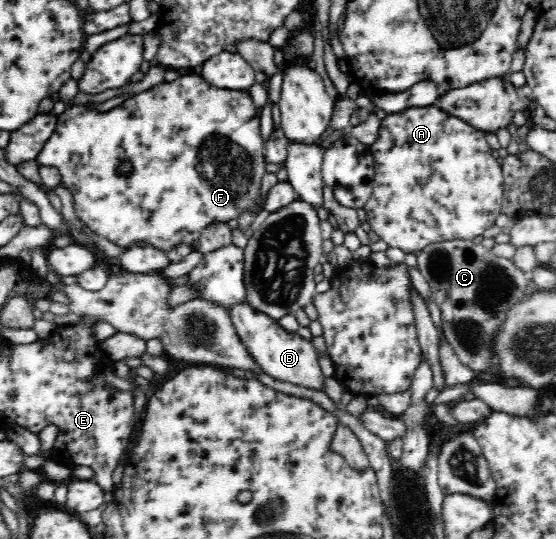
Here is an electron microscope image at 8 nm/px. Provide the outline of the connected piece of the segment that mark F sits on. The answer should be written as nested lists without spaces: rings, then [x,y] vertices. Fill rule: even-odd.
[[[198,73],[181,74],[174,81],[163,82],[141,94],[125,99],[121,104],[112,108],[106,113],[95,112],[90,105],[73,105],[68,107],[58,116],[56,129],[49,137],[43,150],[40,150],[40,156],[36,159],[43,166],[55,166],[62,176],[62,186],[72,192],[74,196],[74,209],[81,222],[88,226],[93,232],[107,238],[119,248],[129,248],[134,242],[149,242],[152,246],[169,251],[177,243],[187,243],[191,245],[198,240],[201,228],[207,222],[213,220],[231,220],[235,221],[239,210],[245,210],[251,206],[258,196],[258,187],[261,178],[265,172],[264,141],[261,139],[259,131],[260,111],[253,104],[249,91],[234,91],[229,89],[217,88],[210,85]],[[121,160],[130,160],[134,166],[134,171],[129,178],[118,178],[115,172],[115,166]]]

